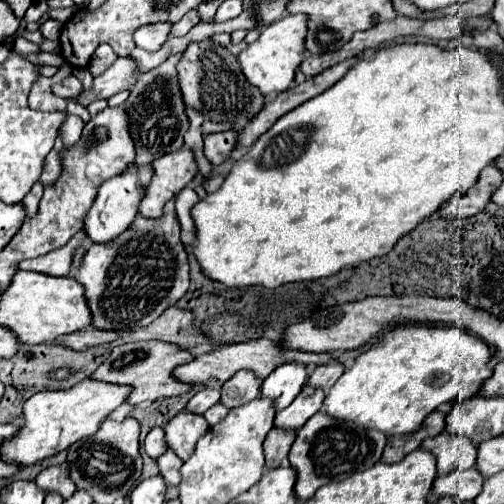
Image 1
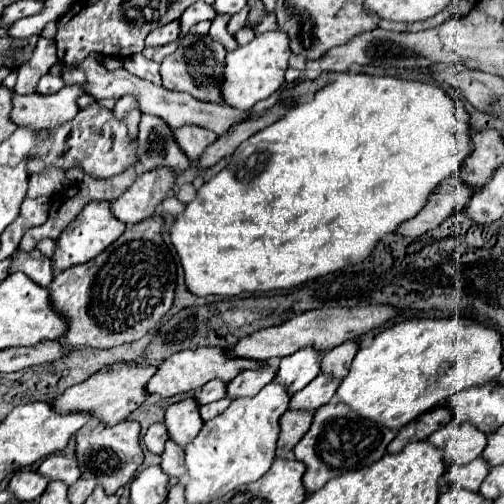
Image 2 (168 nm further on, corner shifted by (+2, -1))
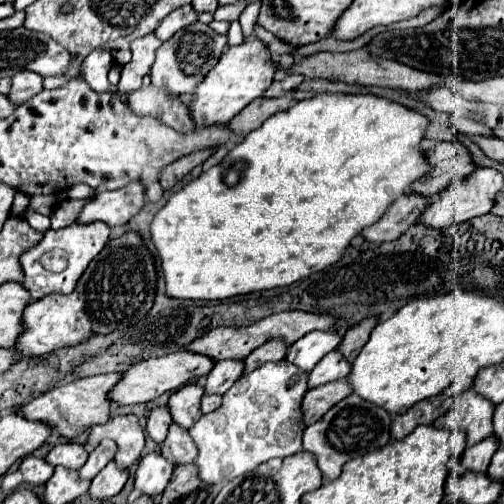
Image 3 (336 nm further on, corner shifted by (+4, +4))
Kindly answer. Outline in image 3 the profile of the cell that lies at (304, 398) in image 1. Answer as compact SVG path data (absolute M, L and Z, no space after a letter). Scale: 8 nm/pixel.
M334 349L334 351L330 351L314 369L312 369L312 373L310 373L310 389L314 389L314 387L320 387L320 385L324 385L324 383L328 383L328 381L336 381L336 379L342 379L342 377L348 377L348 373L350 373L350 369L352 369L352 365L346 361L346 359L342 359L342 355Z

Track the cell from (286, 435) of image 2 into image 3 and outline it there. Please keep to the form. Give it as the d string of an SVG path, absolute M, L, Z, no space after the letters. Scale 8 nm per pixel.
M348 379L332 381L328 385L322 385L318 389L310 389L304 397L304 421L306 425L316 423L326 411L330 411L338 401L348 397L352 393Z

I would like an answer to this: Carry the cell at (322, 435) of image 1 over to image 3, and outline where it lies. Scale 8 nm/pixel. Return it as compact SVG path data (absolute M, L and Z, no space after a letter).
M348 395L338 405L334 405L320 421L306 427L304 431L304 449L314 453L318 459L318 467L324 473L324 479L336 479L342 473L346 461L354 457L362 457L372 449L380 449L390 443L390 415L368 401L362 401L358 395Z

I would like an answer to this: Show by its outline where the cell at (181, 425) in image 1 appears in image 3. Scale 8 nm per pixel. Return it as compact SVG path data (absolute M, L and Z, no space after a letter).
M188 383L180 387L176 393L172 393L168 401L172 421L182 429L190 429L202 417L202 411L200 411L202 395L204 395L204 387L198 383Z

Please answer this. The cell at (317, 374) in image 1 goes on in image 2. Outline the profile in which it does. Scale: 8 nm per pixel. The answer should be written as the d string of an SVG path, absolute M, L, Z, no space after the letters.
M344 342L328 352L324 352L324 358L322 358L322 374L328 374L336 380L342 380L346 374L348 374L348 366L354 358L358 350L358 342Z

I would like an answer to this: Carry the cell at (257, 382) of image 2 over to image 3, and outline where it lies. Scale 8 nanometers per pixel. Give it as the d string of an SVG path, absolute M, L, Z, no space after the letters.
M272 339L272 341L264 343L262 347L254 349L254 351L244 359L244 363L246 363L244 373L250 373L252 369L260 367L260 365L266 363L266 361L274 361L274 363L276 363L276 361L282 361L282 359L286 357L286 351L288 351L288 345L286 345L282 339Z

